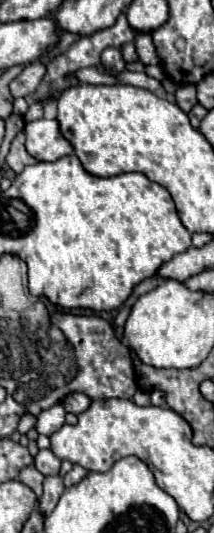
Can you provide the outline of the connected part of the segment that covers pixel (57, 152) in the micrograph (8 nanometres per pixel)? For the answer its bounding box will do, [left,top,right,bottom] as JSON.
[24,119,72,161]

